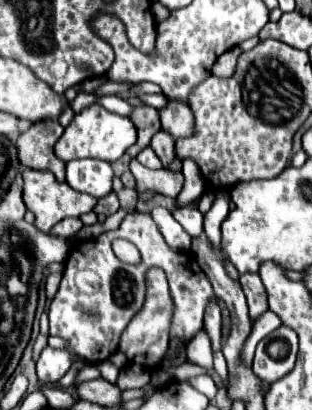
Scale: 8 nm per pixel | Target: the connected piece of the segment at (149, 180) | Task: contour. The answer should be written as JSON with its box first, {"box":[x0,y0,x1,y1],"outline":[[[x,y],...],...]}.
{"box":[130,160,184,198],"outline":[[[132,160],[130,170],[132,170],[134,178],[136,178],[136,192],[152,190],[152,192],[176,198],[180,194],[180,190],[182,190],[182,184],[184,184],[182,172],[173,172],[164,168],[151,170],[144,168],[142,164],[138,164],[138,160]]]}

